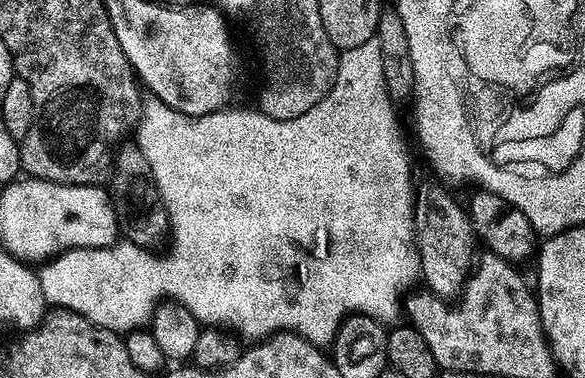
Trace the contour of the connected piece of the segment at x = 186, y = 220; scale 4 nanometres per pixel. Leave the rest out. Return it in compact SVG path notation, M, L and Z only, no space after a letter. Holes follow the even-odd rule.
M371 36L371 38L369 38L369 40L367 40L367 41L366 41L366 42L362 42L362 46L354 46L354 47L353 47L353 48L345 48L345 49L343 49L343 51L341 51L341 52L340 52L340 65L339 65L339 66L338 66L338 74L337 74L337 75L336 75L336 81L335 81L335 82L334 82L334 86L333 86L333 87L332 87L332 88L331 88L331 89L330 89L330 91L328 91L328 93L327 93L327 94L326 94L326 98L322 98L322 102L318 102L318 106L310 106L310 110L306 110L306 114L298 114L298 118L290 118L290 119L289 119L289 120L275 120L275 119L274 119L274 118L270 118L270 117L269 117L269 116L268 116L268 115L266 115L266 114L265 114L265 112L264 112L264 111L261 111L261 110L254 110L254 112L242 112L242 111L240 111L240 110L238 110L238 109L236 109L236 108L232 108L232 107L233 107L233 106L230 106L230 107L227 107L227 108L226 108L226 109L225 109L225 110L221 110L221 111L219 111L219 112L211 112L211 113L210 113L210 114L206 114L206 115L205 115L205 116L197 116L197 117L194 117L194 116L187 116L187 115L186 115L186 114L182 114L182 113L181 113L181 112L179 112L179 111L178 111L178 110L174 110L174 109L173 109L173 108L171 108L171 107L170 107L170 106L166 106L166 105L165 105L165 104L163 104L163 103L162 103L162 102L161 102L161 101L160 101L160 100L158 100L158 99L155 99L155 98L148 98L148 99L145 99L145 101L144 101L144 115L143 115L143 117L142 117L142 119L141 119L141 121L140 121L140 126L139 126L139 128L138 128L138 129L137 129L137 130L136 130L136 132L135 132L135 134L134 134L134 140L137 140L137 142L138 142L138 143L140 143L140 145L138 145L138 151L139 151L139 152L141 152L141 153L142 153L142 154L146 154L146 162L150 162L150 170L154 170L154 182L155 182L155 183L156 183L156 185L157 185L157 186L158 186L158 190L159 190L159 191L160 191L160 193L161 193L161 194L162 194L162 198L163 198L163 199L164 199L164 205L165 205L165 206L166 206L166 210L167 210L167 211L168 211L168 223L169 223L169 225L170 225L170 244L173 244L173 246L174 246L174 248L173 248L173 250L172 250L172 253L170 253L170 254L169 254L169 256L158 256L158 257L154 257L154 256L156 256L156 255L154 255L154 254L153 254L153 253L152 253L152 252L151 252L151 251L149 251L149 249L146 249L146 248L140 248L140 247L138 247L138 246L137 246L137 245L136 245L136 244L129 244L129 243L127 243L127 242L117 242L117 243L115 243L115 244L113 244L113 245L112 245L112 247L111 247L111 248L69 248L69 249L68 249L68 250L67 250L67 251L58 251L58 252L56 252L56 254L55 254L55 255L53 255L53 256L52 256L52 257L51 257L51 259L49 259L49 260L48 260L48 261L47 261L47 262L49 262L49 264L48 264L48 265L46 265L46 266L45 266L45 268L44 268L44 269L42 269L42 270L41 270L41 269L39 269L39 272L38 272L38 275L39 275L39 278L40 278L40 285L41 285L41 286L42 286L42 294L43 294L43 295L44 295L44 299L45 299L45 301L47 301L47 303L48 303L48 304L49 304L49 305L51 305L51 307L52 307L52 308L53 308L53 309L56 309L56 310L63 310L63 311L66 311L66 312L73 312L73 313L74 313L74 314L78 314L78 315L79 315L79 316L84 316L84 317L85 317L85 318L87 318L87 320L88 320L88 321L90 321L90 323L91 323L91 324L96 324L96 325L98 325L98 327L100 327L100 328L105 328L105 329L106 329L106 330L110 330L110 331L111 331L111 332L115 332L115 333L117 333L117 334L127 334L127 333L130 333L130 332L132 332L132 331L133 331L133 329L135 329L135 328L142 328L142 327L145 327L145 325L147 325L147 324L148 324L148 323L149 323L149 321L151 321L151 318L152 318L152 309L153 309L153 308L155 308L155 307L156 307L156 305L157 305L157 304L159 304L159 303L160 303L160 301L161 301L161 300L163 300L163 299L165 299L165 298L167 298L167 299L170 299L170 300L176 300L176 301L177 301L177 302L178 302L178 303L179 303L179 304L181 304L181 305L182 305L182 306L186 306L186 310L190 310L190 314L194 314L194 318L195 318L195 319L196 319L196 320L198 320L198 321L200 321L200 322L201 322L201 323L202 323L202 324L203 324L203 325L206 325L206 326L225 326L225 327L226 327L226 328L227 328L227 329L230 329L230 330L231 330L231 331L233 331L233 332L235 332L235 333L237 333L237 334L239 334L239 335L240 335L240 336L241 336L241 337L244 337L244 338L247 338L247 336L256 336L256 337L252 337L252 338L263 338L263 337L266 337L266 336L270 336L270 335L272 335L272 333L274 333L274 332L297 332L297 334L298 334L298 335L299 335L299 336L301 336L301 337L302 337L302 338L306 338L306 339L307 339L307 340L309 340L309 342L310 342L310 343L311 343L311 344L314 344L314 345L317 345L317 346L328 346L328 345L331 345L331 343L332 343L332 339L334 339L334 338L335 338L335 336L336 336L336 331L337 331L337 329L338 329L338 328L339 328L339 327L340 327L340 323L341 323L341 321L343 321L343 320L344 320L344 317L345 317L345 316L346 316L346 315L347 315L347 314L359 314L359 315L361 315L361 316L373 316L373 318L375 318L375 320L379 320L379 321L381 321L381 322L384 322L384 321L387 321L387 319L386 319L386 318L387 318L387 316L392 316L392 315L394 315L394 314L395 314L395 312L396 312L396 311L397 311L397 312L398 312L398 313L399 313L399 312L400 312L400 311L401 311L401 308L402 308L402 295L401 295L401 296L400 296L400 291L402 291L402 290L403 290L403 288L404 288L404 287L406 287L406 286L407 286L407 284L412 284L412 283L413 283L413 281L415 281L415 280L416 280L416 279L417 279L417 276L416 276L416 275L415 275L415 274L414 274L414 273L413 273L413 272L388 272L388 264L396 264L396 260L392 260L392 256L388 256L388 228L408 228L408 193L409 193L409 192L411 192L411 191L413 191L413 190L414 190L414 179L413 179L413 180L412 180L412 172L411 172L411 170L410 170L410 169L408 169L408 156L407 156L407 154L406 154L406 153L404 153L404 146L403 146L403 144L402 144L402 143L401 143L401 142L400 142L400 137L401 137L401 136L402 136L402 128L401 128L401 125L400 125L400 124L398 124L398 125L397 125L397 126L395 126L395 127L394 127L394 128L392 128L392 121L394 121L394 120L395 120L395 119L397 119L397 118L398 118L398 112L397 112L397 109L396 109L396 108L395 108L395 107L394 107L394 105L393 105L393 103L392 103L392 99L390 99L390 98L389 98L389 96L388 96L388 91L387 91L387 90L386 90L386 78L385 78L385 77L384 77L384 75L383 75L383 74L382 74L382 72L374 72L374 36ZM372 84L380 84L380 92L376 92L376 88L372 88Z

